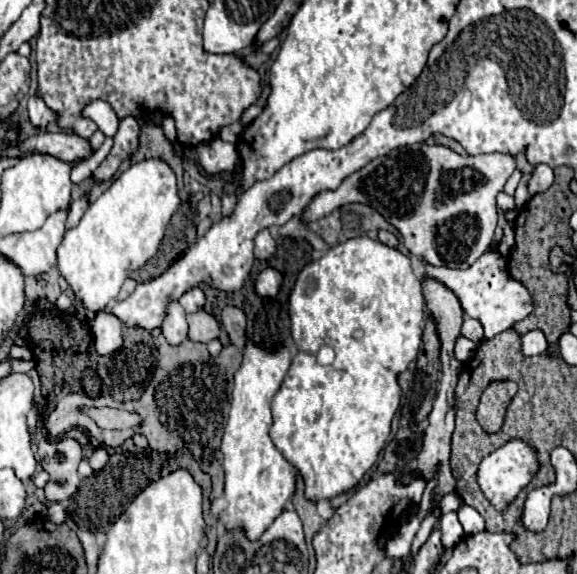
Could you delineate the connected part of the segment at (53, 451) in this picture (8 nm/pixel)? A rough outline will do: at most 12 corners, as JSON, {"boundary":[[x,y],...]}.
{"boundary":[[73,438],[37,442],[43,470],[49,474],[45,498],[61,502],[81,484],[83,458]]}

